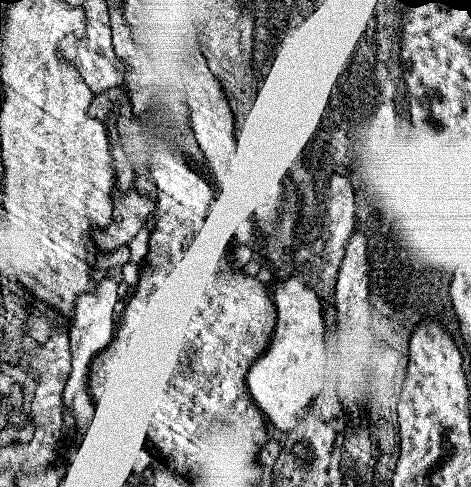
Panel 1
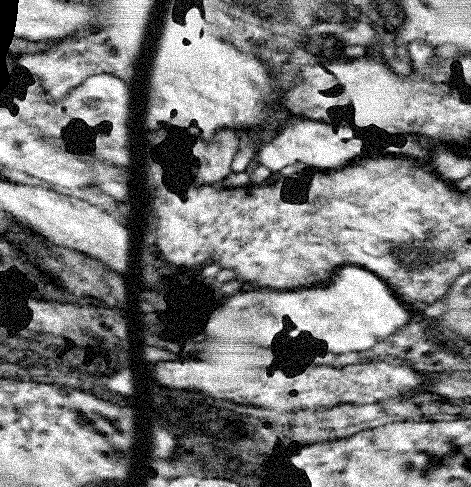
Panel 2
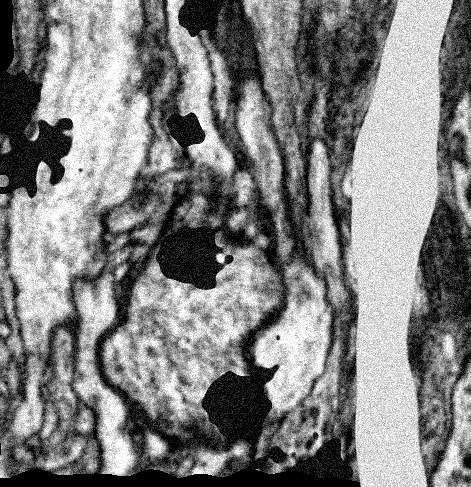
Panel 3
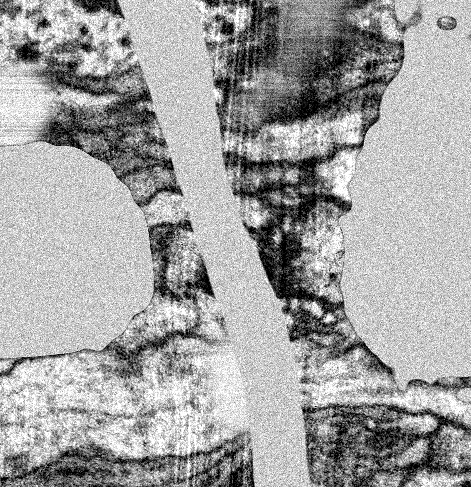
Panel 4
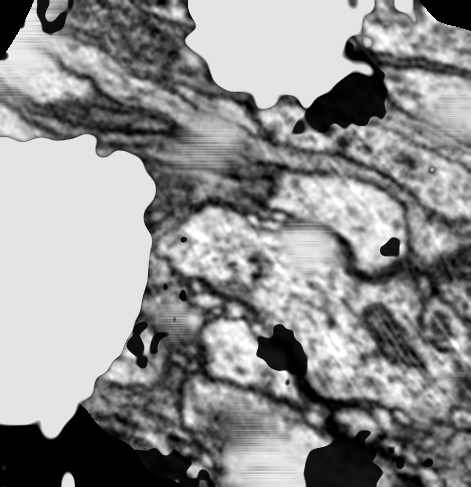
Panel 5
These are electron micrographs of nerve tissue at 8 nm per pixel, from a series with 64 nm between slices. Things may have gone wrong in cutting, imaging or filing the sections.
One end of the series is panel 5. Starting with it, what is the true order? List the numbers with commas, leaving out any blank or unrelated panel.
5, 2, 1, 3, 4

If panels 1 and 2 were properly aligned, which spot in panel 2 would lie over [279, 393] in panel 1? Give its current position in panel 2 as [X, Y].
[379, 306]

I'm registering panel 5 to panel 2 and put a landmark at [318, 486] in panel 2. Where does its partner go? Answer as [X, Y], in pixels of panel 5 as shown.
[433, 80]

